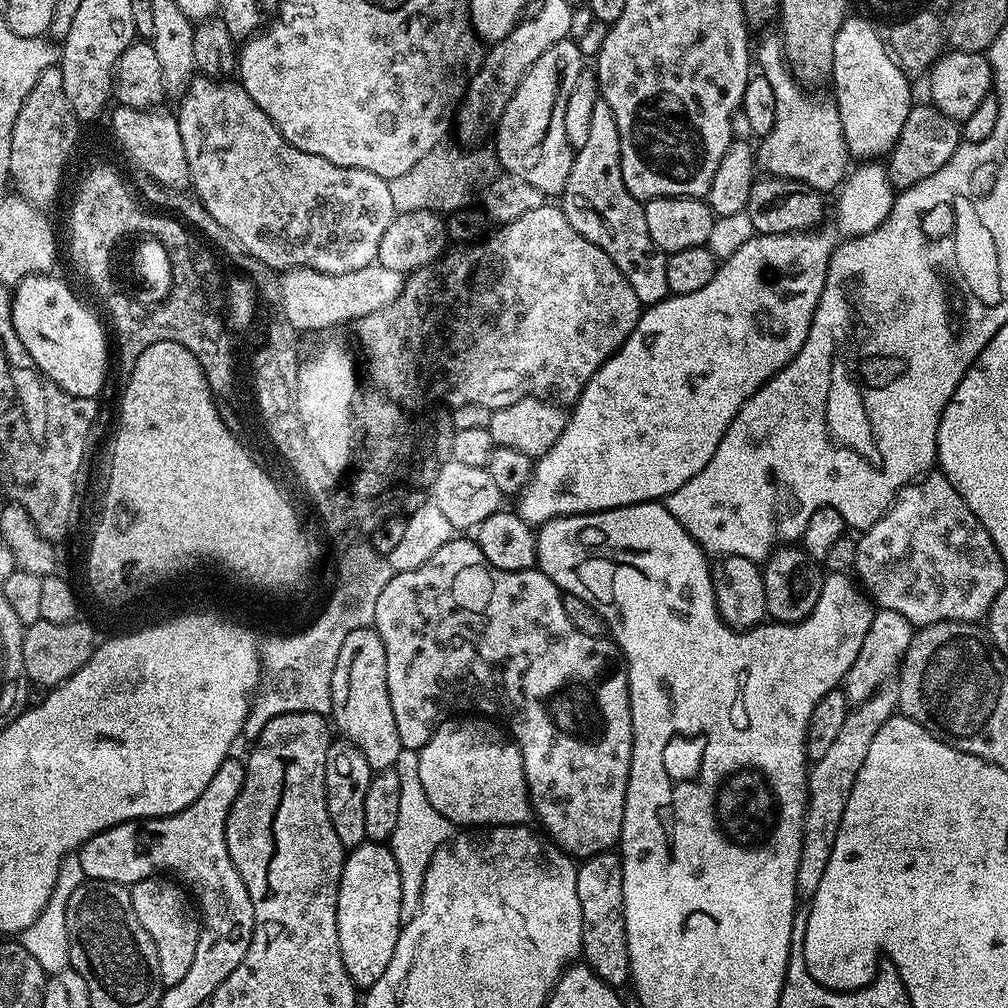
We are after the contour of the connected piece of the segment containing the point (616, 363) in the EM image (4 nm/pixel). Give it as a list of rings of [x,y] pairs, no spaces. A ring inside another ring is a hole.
[[[864,162],[861,168],[853,167],[849,171],[842,187],[839,189],[840,197],[836,200],[836,209],[831,209],[830,220],[832,224],[823,225],[821,230],[809,230],[806,232],[787,232],[786,234],[774,234],[773,236],[752,235],[745,244],[738,246],[732,256],[727,257],[717,267],[714,278],[702,290],[694,290],[694,294],[685,296],[669,295],[667,300],[659,300],[658,303],[645,307],[640,314],[640,321],[636,328],[628,336],[628,341],[620,347],[615,354],[590,378],[588,385],[579,400],[575,401],[570,412],[570,419],[562,438],[546,453],[539,457],[534,464],[534,473],[531,484],[520,493],[518,497],[518,515],[526,523],[539,526],[555,516],[573,516],[583,512],[608,512],[611,508],[629,508],[632,504],[647,504],[660,502],[667,498],[671,492],[686,486],[694,474],[698,474],[714,458],[714,450],[718,450],[718,442],[726,434],[730,422],[742,410],[742,406],[748,399],[763,386],[772,376],[777,376],[780,371],[788,367],[788,363],[802,350],[802,342],[806,342],[806,334],[810,334],[810,326],[816,318],[816,309],[820,306],[822,290],[828,273],[828,263],[832,252],[843,241],[851,240],[853,236],[861,236],[863,232],[869,232],[880,226],[883,220],[888,218],[893,204],[896,202],[897,193],[892,187],[892,180],[888,177],[888,169],[880,162]]]

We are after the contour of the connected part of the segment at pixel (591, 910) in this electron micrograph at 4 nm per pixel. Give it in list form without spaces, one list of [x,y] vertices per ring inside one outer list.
[[[615,851],[599,852],[587,857],[577,867],[578,902],[582,902],[582,960],[612,988],[623,989],[632,971],[626,942],[624,895],[622,894],[622,862]]]

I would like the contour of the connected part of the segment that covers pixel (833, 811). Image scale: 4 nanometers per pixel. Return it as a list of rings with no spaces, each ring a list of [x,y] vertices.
[[[892,686],[880,688],[869,700],[864,700],[849,711],[846,722],[842,722],[838,739],[826,749],[822,758],[811,765],[808,774],[808,813],[804,816],[804,849],[795,877],[801,897],[810,898],[818,890],[822,874],[826,874],[826,862],[830,862],[830,850],[834,850],[834,838],[838,834],[850,790],[854,790],[854,778],[858,778],[858,770],[862,770],[862,762],[866,762],[866,754],[870,750],[870,742],[874,742],[874,734],[882,730],[884,723],[897,708],[897,689]]]

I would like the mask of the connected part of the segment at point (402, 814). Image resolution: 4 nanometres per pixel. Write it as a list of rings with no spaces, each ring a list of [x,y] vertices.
[[[403,748],[398,754],[398,762],[394,771],[398,774],[398,782],[402,782],[402,799],[398,806],[398,826],[394,826],[394,834],[390,847],[398,862],[398,874],[402,878],[402,921],[407,922],[416,916],[420,908],[420,895],[424,885],[424,875],[430,866],[430,858],[439,848],[448,843],[454,835],[454,826],[445,816],[438,814],[434,806],[426,798],[426,790],[422,790],[422,781],[418,778],[419,751],[415,748]]]

